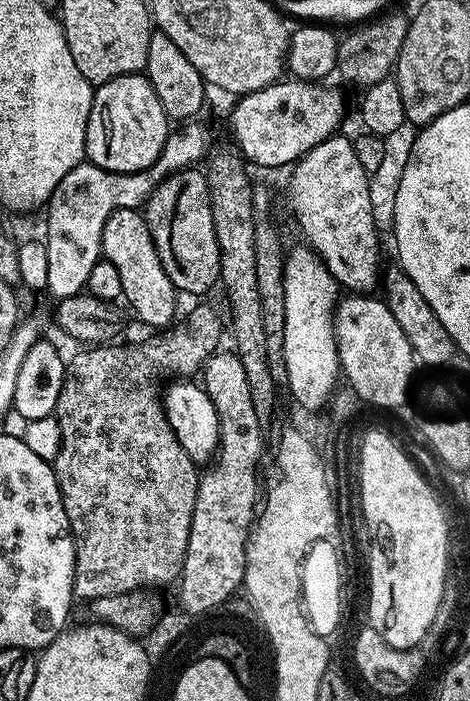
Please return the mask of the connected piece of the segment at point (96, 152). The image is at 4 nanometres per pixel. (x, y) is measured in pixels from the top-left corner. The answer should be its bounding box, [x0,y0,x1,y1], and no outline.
[84,75,170,171]

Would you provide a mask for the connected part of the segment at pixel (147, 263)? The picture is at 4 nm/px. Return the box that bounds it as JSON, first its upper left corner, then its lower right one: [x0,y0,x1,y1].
[101,209,178,330]

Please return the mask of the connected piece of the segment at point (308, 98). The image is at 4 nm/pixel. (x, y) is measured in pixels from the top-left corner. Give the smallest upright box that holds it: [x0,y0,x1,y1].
[230,80,344,168]

